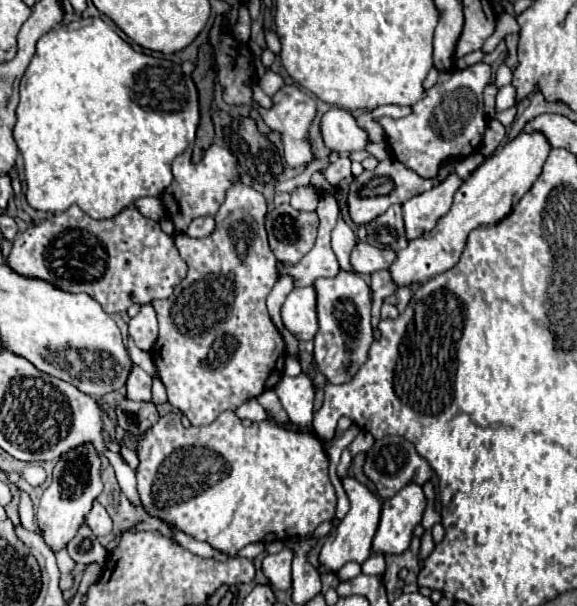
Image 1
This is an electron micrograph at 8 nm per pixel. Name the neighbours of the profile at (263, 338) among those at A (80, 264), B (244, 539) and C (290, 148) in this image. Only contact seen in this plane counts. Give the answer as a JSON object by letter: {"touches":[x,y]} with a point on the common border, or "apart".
{"A":{"touches":[181,280]},"B":{"touches":[214,419]},"C":"apart"}

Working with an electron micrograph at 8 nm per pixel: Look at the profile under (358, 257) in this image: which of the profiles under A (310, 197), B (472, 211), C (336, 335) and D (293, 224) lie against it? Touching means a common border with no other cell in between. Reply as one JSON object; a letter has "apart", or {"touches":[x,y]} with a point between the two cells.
{"A":"apart","B":{"touches":[393,262]},"C":{"touches":[358,273]},"D":"apart"}

